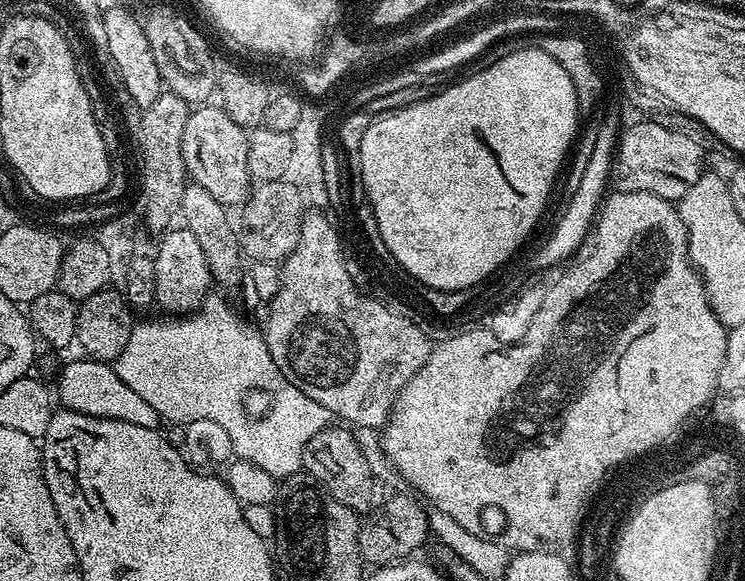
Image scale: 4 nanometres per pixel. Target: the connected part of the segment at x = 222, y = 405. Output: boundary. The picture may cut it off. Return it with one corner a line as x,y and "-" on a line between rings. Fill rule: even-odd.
215,294
209,295
204,303
200,305
199,309
187,314
176,314
171,318
164,318
168,320
144,320
133,323
132,333
130,334
130,342
126,342
126,350
122,350
122,354
114,362
114,367
118,374
118,378
122,382
126,382
131,390
134,390
139,397
143,398
151,406
157,410
161,421
168,422
173,420
178,426
185,426
194,422
195,419
209,419
218,422
223,429
232,428
230,436
236,436
236,432
240,432
240,436
244,436
244,397
248,392
254,390
262,391
263,388
272,388
272,392
276,392
276,412
284,412
284,408
288,408
288,416
292,416
292,408
300,408
300,412
312,412
312,420
316,420
316,428
322,429
329,427
333,423
334,417
330,410
326,410
326,406
318,406
318,402
314,402
314,398
306,398
306,394
302,394
302,390
298,390
298,386
294,386
282,374
282,370
278,370
278,366
274,362
274,358
270,358
270,350
264,341
264,333
259,327
256,328
252,324
247,324
226,301
-
196,324
200,324
200,340
196,340

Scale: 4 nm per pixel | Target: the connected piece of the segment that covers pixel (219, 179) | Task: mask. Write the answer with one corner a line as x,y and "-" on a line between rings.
200,106
189,111
186,130
182,130
182,158
185,173
195,183
200,184
202,190
214,194
219,204
243,205
250,195
250,185
253,183
247,166
248,140
249,133
245,128
218,107

